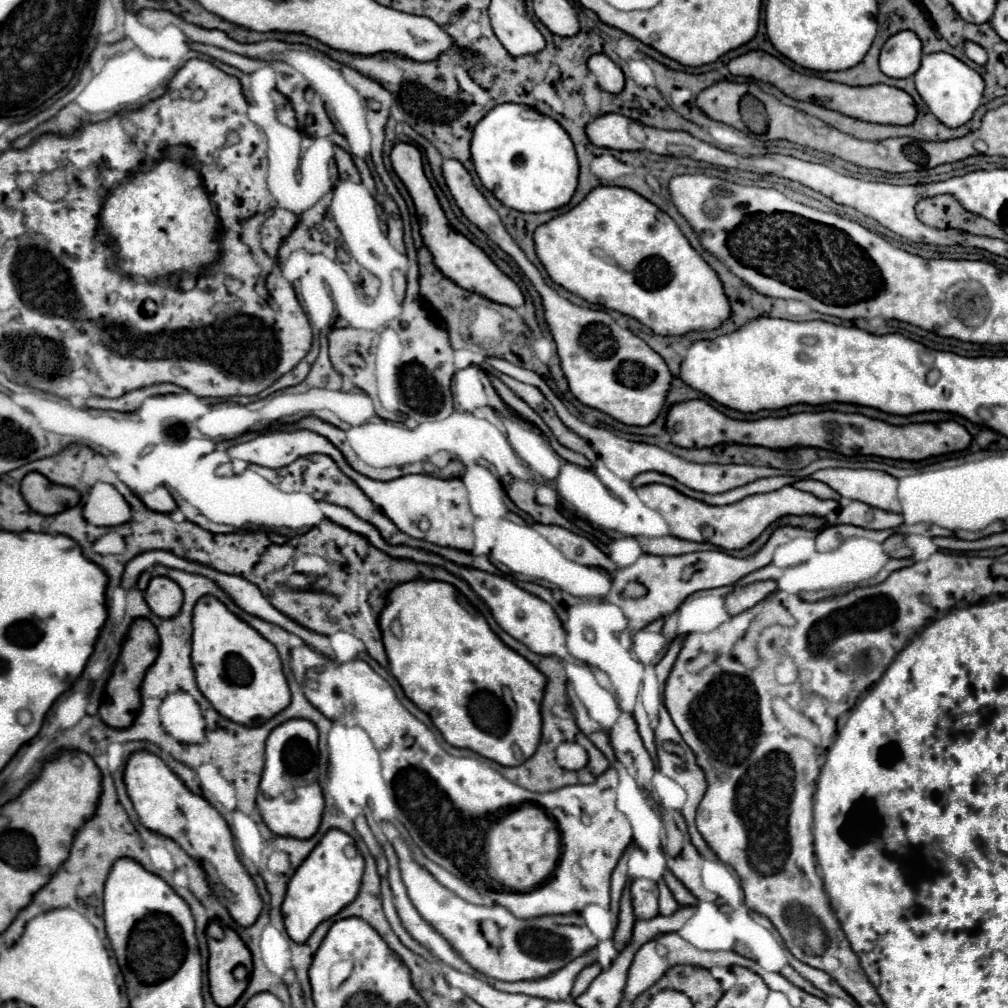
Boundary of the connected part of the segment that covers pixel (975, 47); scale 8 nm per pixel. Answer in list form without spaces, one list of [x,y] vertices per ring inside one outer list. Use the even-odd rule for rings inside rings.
[[[964,42],[964,52],[966,52],[966,56],[970,58],[970,60],[974,60],[976,64],[984,64],[986,60],[988,60],[988,56],[986,56],[986,50],[980,46],[980,44],[976,44],[976,42]]]

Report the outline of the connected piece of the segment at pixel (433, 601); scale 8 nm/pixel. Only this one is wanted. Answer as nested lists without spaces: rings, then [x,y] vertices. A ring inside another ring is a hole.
[[[412,580],[412,584],[400,584],[400,588],[392,590],[388,608],[380,614],[380,630],[390,660],[390,672],[404,694],[432,718],[448,744],[468,748],[502,766],[522,764],[540,744],[544,674],[508,648],[480,614],[472,616],[458,600],[462,600],[462,596],[452,584],[436,580]]]

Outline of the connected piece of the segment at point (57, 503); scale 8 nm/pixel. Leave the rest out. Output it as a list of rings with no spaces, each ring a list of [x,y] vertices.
[[[30,472],[22,478],[22,496],[40,514],[58,514],[80,502],[80,494],[74,488],[52,484],[40,472]]]

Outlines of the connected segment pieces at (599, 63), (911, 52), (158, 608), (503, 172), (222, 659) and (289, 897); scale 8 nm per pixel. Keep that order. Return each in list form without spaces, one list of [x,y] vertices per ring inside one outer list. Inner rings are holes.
[[[594,54],[588,58],[588,70],[594,74],[598,86],[610,94],[624,90],[624,74],[606,54]]]
[[[898,32],[886,40],[880,52],[880,70],[890,78],[908,78],[920,68],[922,44],[920,38],[910,32]]]
[[[156,576],[148,584],[144,600],[156,616],[174,618],[182,608],[182,590],[174,580],[166,576]]]
[[[498,104],[474,128],[472,162],[478,178],[504,206],[518,212],[548,212],[570,202],[578,186],[578,156],[568,132],[550,116],[522,104]]]
[[[202,596],[196,602],[192,628],[192,666],[198,678],[198,688],[224,718],[244,726],[258,726],[282,712],[290,704],[290,688],[286,684],[276,648],[266,638],[262,638],[252,626],[234,616],[218,598]]]
[[[328,830],[288,882],[286,898],[282,902],[282,916],[288,936],[294,942],[304,944],[320,922],[336,916],[344,906],[348,906],[356,898],[362,874],[364,858],[356,850],[354,840],[342,830]]]

